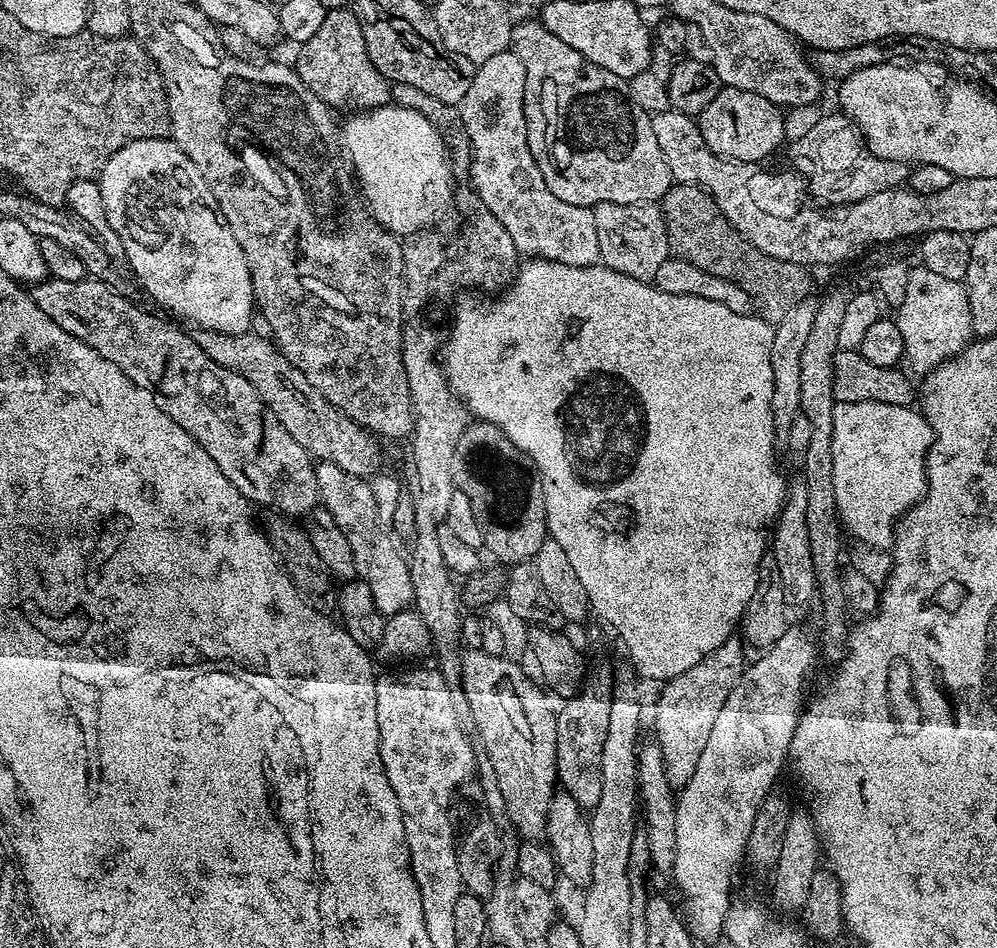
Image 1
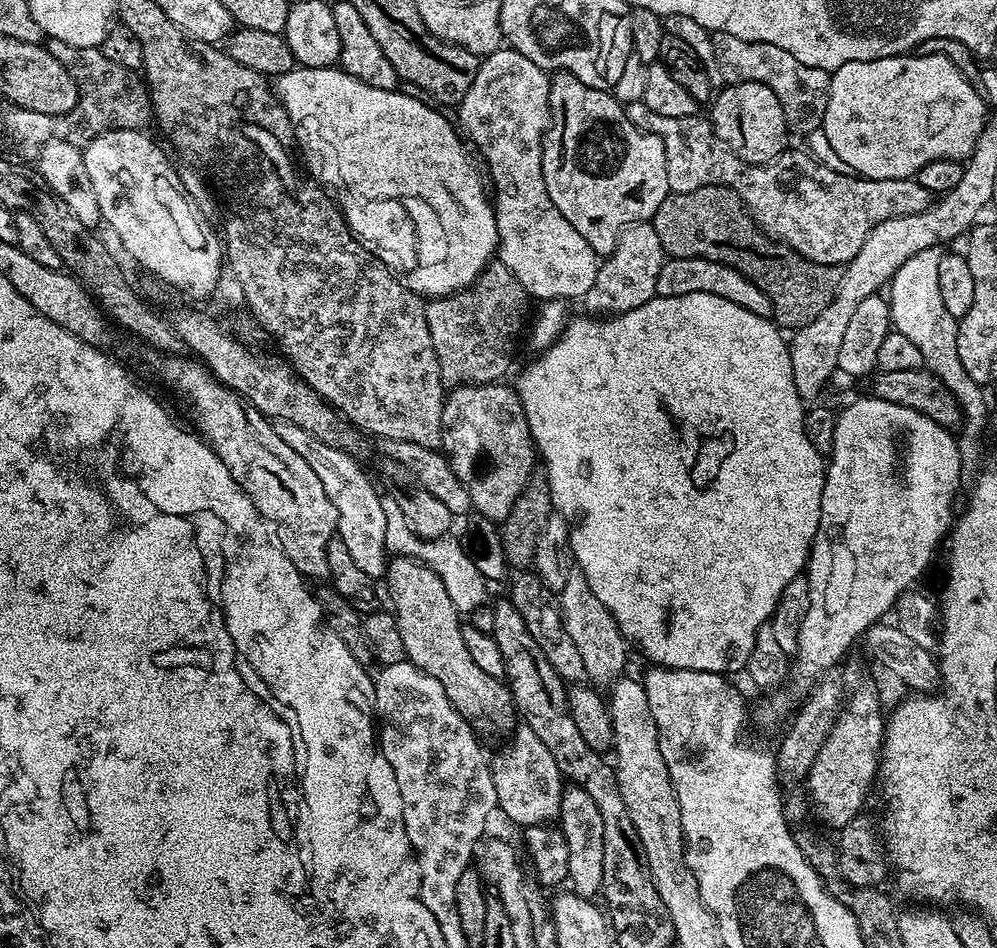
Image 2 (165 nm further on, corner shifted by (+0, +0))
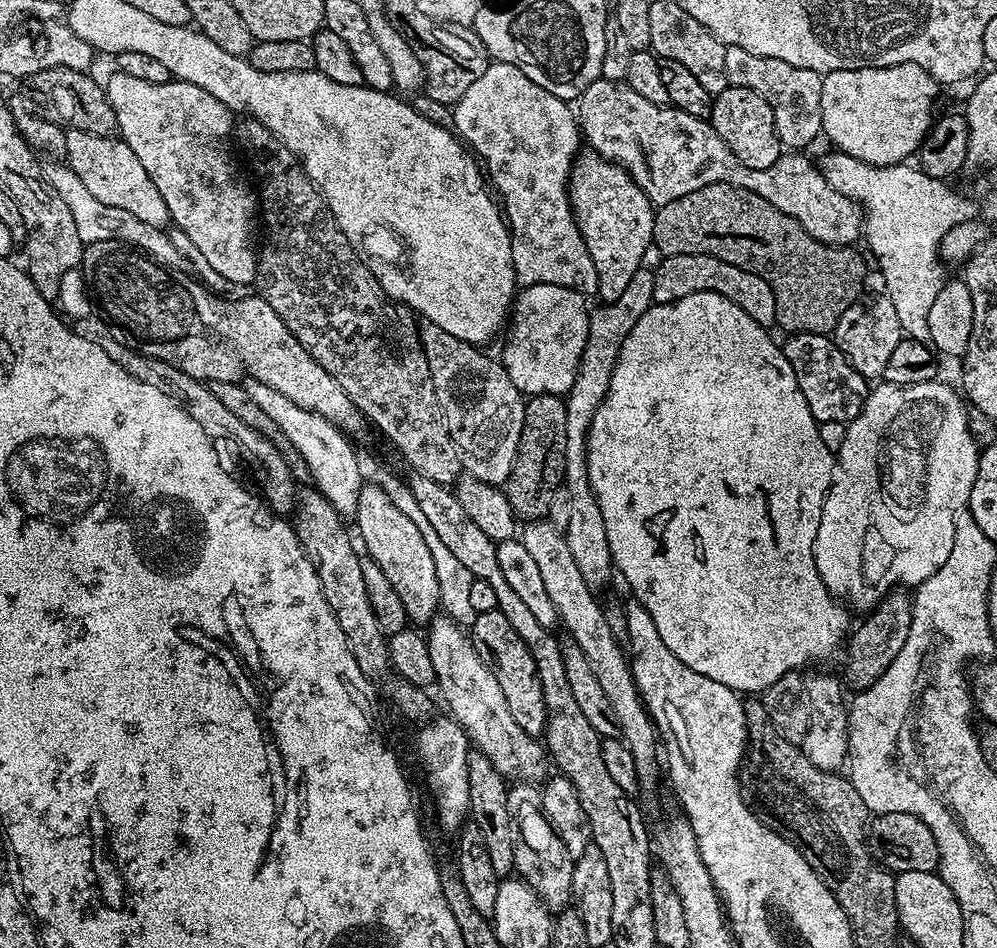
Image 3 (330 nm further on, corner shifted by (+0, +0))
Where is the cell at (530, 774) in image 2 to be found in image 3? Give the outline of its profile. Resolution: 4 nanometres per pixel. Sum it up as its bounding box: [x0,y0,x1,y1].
[426,614,546,782]

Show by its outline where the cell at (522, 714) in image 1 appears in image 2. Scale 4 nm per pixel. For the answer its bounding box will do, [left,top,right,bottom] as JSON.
[386,554,514,728]

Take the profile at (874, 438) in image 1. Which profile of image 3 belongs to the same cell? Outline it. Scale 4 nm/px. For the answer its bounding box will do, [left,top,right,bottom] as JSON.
[814,378,981,614]

